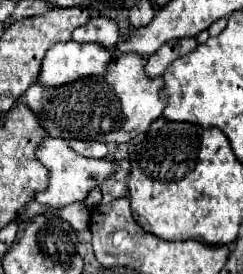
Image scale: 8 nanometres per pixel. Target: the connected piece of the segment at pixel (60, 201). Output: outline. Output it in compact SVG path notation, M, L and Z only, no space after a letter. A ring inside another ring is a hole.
M44 138L44 142L40 144L40 150L36 152L36 156L40 158L40 162L48 168L50 172L50 184L44 192L36 194L36 202L42 206L52 206L52 208L64 208L70 206L74 202L84 202L86 196L90 194L90 190L102 186L104 180L112 178L118 172L118 162L114 160L114 156L106 156L106 158L86 158L78 152L74 152L64 140L60 138Z

